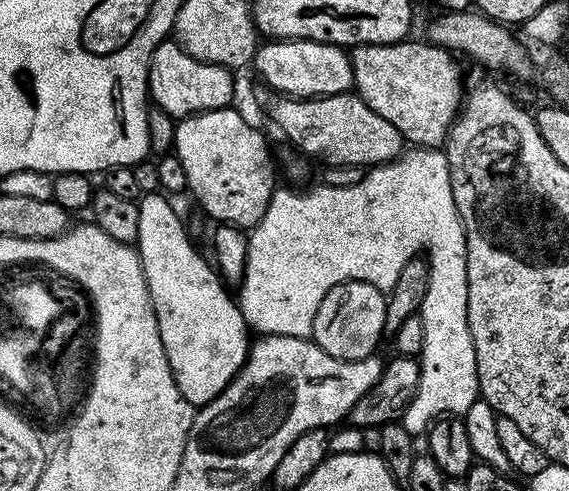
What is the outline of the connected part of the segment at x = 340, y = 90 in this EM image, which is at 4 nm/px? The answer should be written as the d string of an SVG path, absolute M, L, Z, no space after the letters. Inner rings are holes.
M292 38L289 40L270 40L259 45L254 53L253 69L258 69L267 78L274 93L287 98L323 98L345 94L353 87L354 73L349 53L343 47L333 46L327 42L313 42L310 38Z

